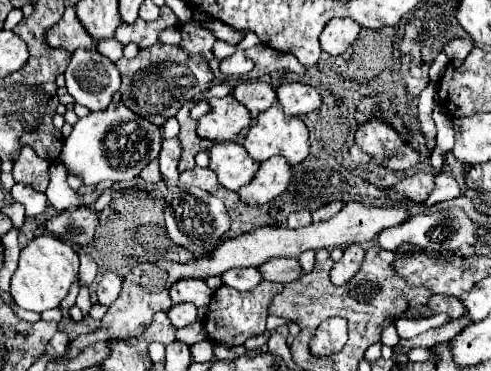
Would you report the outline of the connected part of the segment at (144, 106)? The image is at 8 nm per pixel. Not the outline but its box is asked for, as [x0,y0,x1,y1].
[116,42,214,126]

